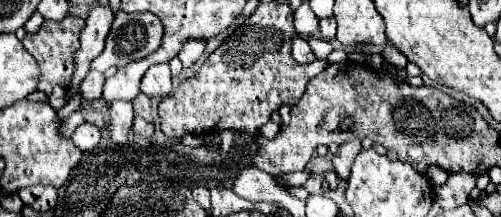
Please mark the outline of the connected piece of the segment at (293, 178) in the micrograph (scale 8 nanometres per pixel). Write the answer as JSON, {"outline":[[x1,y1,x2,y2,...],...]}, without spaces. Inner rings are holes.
{"outline":[[297,171,277,176,275,179,280,185,303,186,305,179,309,179,309,173,307,171]]}

